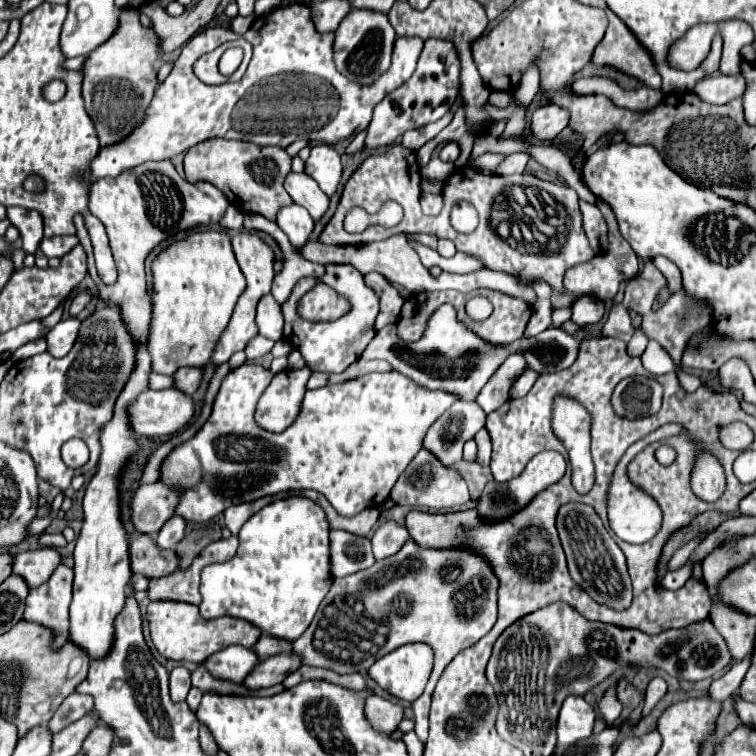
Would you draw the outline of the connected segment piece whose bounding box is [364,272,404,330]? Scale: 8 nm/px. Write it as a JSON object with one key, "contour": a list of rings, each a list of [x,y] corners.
{"contour":[[[370,272],[364,276],[364,282],[368,288],[372,288],[376,292],[376,296],[380,298],[380,314],[375,321],[375,329],[380,330],[386,324],[392,324],[398,320],[398,314],[402,310],[402,296],[400,292],[396,292],[396,288],[392,288],[392,284],[378,272]]]}

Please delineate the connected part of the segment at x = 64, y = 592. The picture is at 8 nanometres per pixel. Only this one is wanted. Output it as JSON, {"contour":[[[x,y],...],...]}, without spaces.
{"contour":[[[58,564],[48,582],[30,588],[26,598],[24,620],[36,622],[52,630],[52,650],[60,650],[68,640],[68,606],[72,600],[74,572],[66,564]]]}

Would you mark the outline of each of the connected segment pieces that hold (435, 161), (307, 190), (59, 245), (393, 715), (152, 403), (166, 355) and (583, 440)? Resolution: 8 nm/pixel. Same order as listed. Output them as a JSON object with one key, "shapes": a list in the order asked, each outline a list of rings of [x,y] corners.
{"shapes":[[[[434,156],[424,168],[422,168],[422,178],[436,178],[436,180],[446,180],[448,170],[454,170],[454,164],[442,162],[438,156]]],[[[290,172],[284,180],[284,188],[296,204],[304,206],[310,212],[314,220],[320,220],[320,216],[328,210],[328,196],[320,190],[316,180],[306,172],[302,174]]],[[[54,236],[54,238],[44,238],[42,244],[40,244],[40,250],[42,250],[48,258],[52,258],[52,256],[62,258],[62,256],[68,254],[76,244],[78,244],[78,238],[76,238],[76,236]]],[[[373,695],[366,700],[364,712],[366,718],[376,730],[392,733],[403,719],[404,707],[383,697]]],[[[166,388],[166,390],[144,390],[132,404],[128,404],[128,424],[138,436],[172,436],[178,430],[182,430],[190,418],[194,416],[194,404],[190,396],[180,394],[176,388]]],[[[202,230],[194,232],[178,242],[172,242],[152,260],[152,322],[148,332],[148,352],[152,358],[152,370],[158,374],[176,372],[182,366],[202,368],[210,362],[218,336],[228,326],[236,300],[246,290],[244,274],[232,252],[230,236],[224,230]]],[[[556,398],[552,428],[564,442],[572,464],[572,486],[586,494],[594,486],[594,462],[590,456],[590,416],[576,400]]]]}

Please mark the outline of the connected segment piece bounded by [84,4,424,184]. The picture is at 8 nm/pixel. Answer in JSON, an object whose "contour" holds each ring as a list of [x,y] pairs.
{"contour":[[[292,4],[288,8],[280,6],[270,14],[256,18],[244,34],[244,40],[254,48],[244,78],[240,82],[208,86],[194,74],[194,62],[220,44],[236,40],[238,34],[220,26],[200,30],[182,48],[172,72],[164,84],[158,86],[142,122],[124,140],[100,146],[100,152],[90,162],[90,174],[84,178],[94,184],[100,178],[118,176],[148,160],[170,160],[210,138],[248,140],[258,146],[286,148],[298,138],[336,144],[362,128],[368,128],[374,106],[414,74],[424,40],[406,36],[396,38],[392,70],[384,74],[384,86],[362,86],[336,72],[332,60],[332,36],[332,32],[314,32],[312,16],[304,4]]]}

